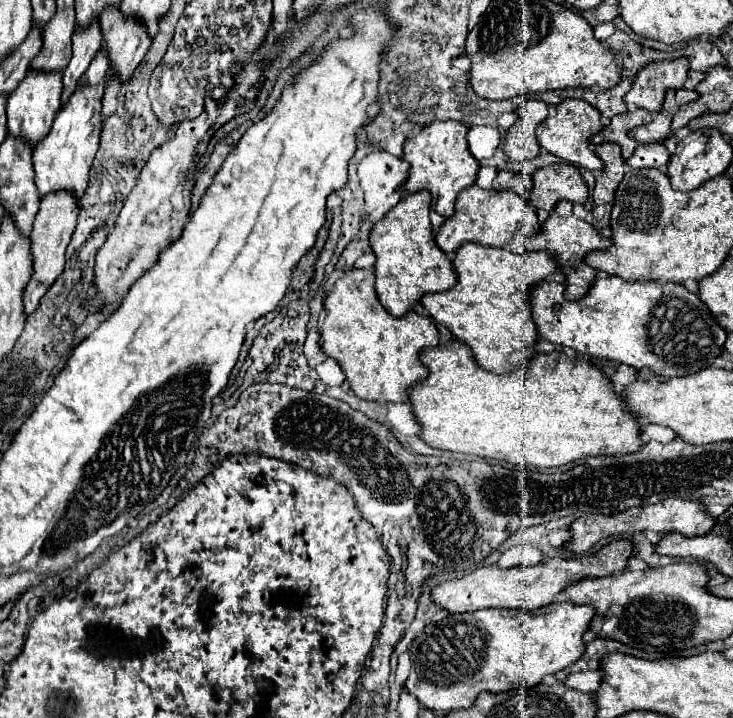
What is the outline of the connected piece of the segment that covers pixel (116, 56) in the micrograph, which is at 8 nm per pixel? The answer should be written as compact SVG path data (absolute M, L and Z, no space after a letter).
M106 8L100 16L104 32L104 48L112 60L112 68L122 82L130 80L134 68L142 62L150 48L150 36L140 20L128 18L120 8Z

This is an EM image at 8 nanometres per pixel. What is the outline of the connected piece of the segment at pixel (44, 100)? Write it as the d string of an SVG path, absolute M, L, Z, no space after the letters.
M28 70L26 78L18 82L18 88L8 96L8 132L14 136L24 136L30 144L36 144L50 132L52 120L62 106L62 72L34 72Z

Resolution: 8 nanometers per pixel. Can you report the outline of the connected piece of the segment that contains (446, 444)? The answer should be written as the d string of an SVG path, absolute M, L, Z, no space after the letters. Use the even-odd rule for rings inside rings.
M458 340L424 350L420 360L430 370L430 376L410 390L410 406L422 424L422 438L434 448L494 458L514 466L554 468L588 456L632 454L644 444L640 438L640 422L626 408L622 394L618 394L610 378L588 360L568 360L562 352L538 354L522 370L494 374L478 366L470 348Z

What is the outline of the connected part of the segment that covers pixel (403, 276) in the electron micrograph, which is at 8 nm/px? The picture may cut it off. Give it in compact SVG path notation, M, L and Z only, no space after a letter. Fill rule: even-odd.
M426 190L408 194L384 216L384 220L374 224L370 244L376 254L376 292L382 306L392 316L404 316L424 294L444 292L458 282L452 260L434 242L430 224L430 194Z

